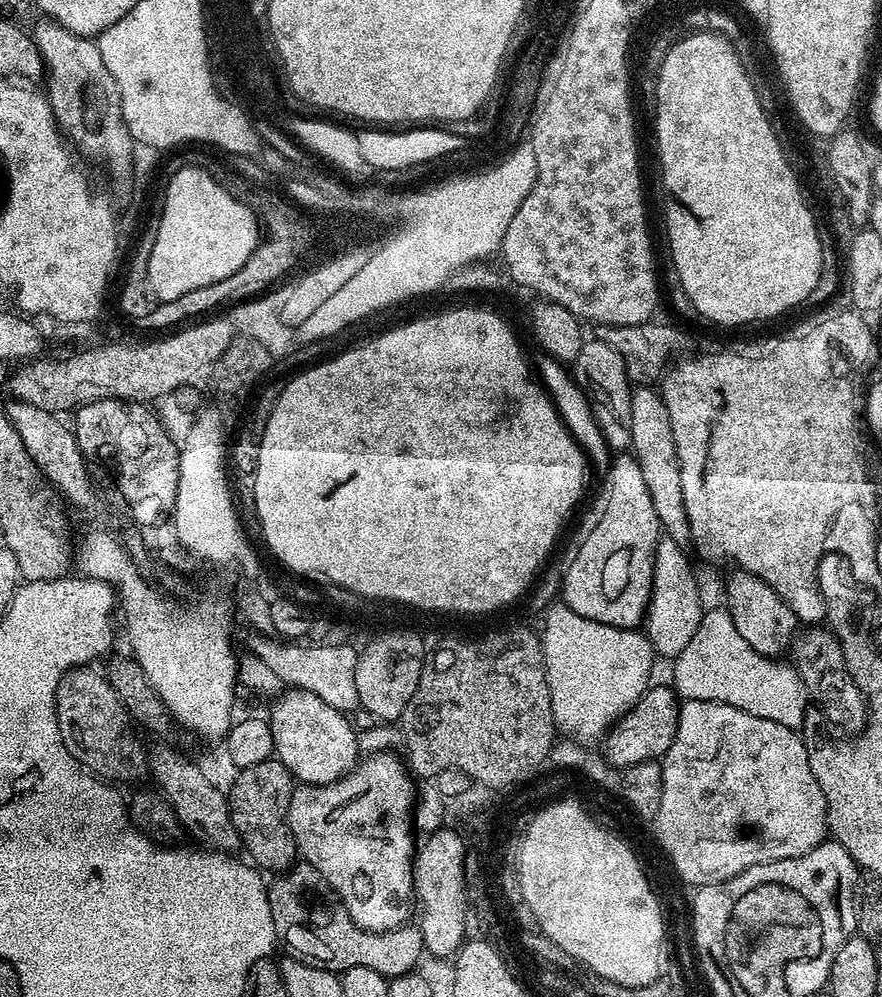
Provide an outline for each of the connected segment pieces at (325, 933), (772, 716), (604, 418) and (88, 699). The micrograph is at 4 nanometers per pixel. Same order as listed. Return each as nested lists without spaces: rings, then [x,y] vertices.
[[[293,863],[273,880],[276,881],[268,884],[268,901],[274,930],[297,960],[305,960],[337,974],[354,966],[368,966],[370,970],[378,970],[378,974],[391,978],[413,971],[420,956],[425,955],[424,936],[415,923],[409,922],[388,932],[367,932],[358,927],[344,905],[326,891],[322,874],[318,874],[314,866]]]
[[[709,607],[700,620],[698,630],[694,630],[694,638],[690,638],[686,650],[682,650],[671,661],[670,684],[681,701],[713,700],[746,710],[746,714],[778,722],[778,726],[800,730],[809,715],[808,692],[795,667],[791,663],[780,663],[784,662],[758,654],[754,646],[749,646],[742,634],[738,634],[727,607]]]
[[[589,339],[578,350],[578,358],[570,365],[571,375],[588,400],[592,408],[592,416],[604,436],[604,443],[616,454],[624,454],[632,447],[630,438],[630,398],[633,385],[628,378],[628,371],[622,362],[622,354],[614,350],[614,346],[606,346],[606,342]]]
[[[93,667],[69,669],[55,690],[55,718],[63,744],[84,768],[108,782],[130,782],[149,771],[147,751],[134,734],[131,716],[107,677]]]

